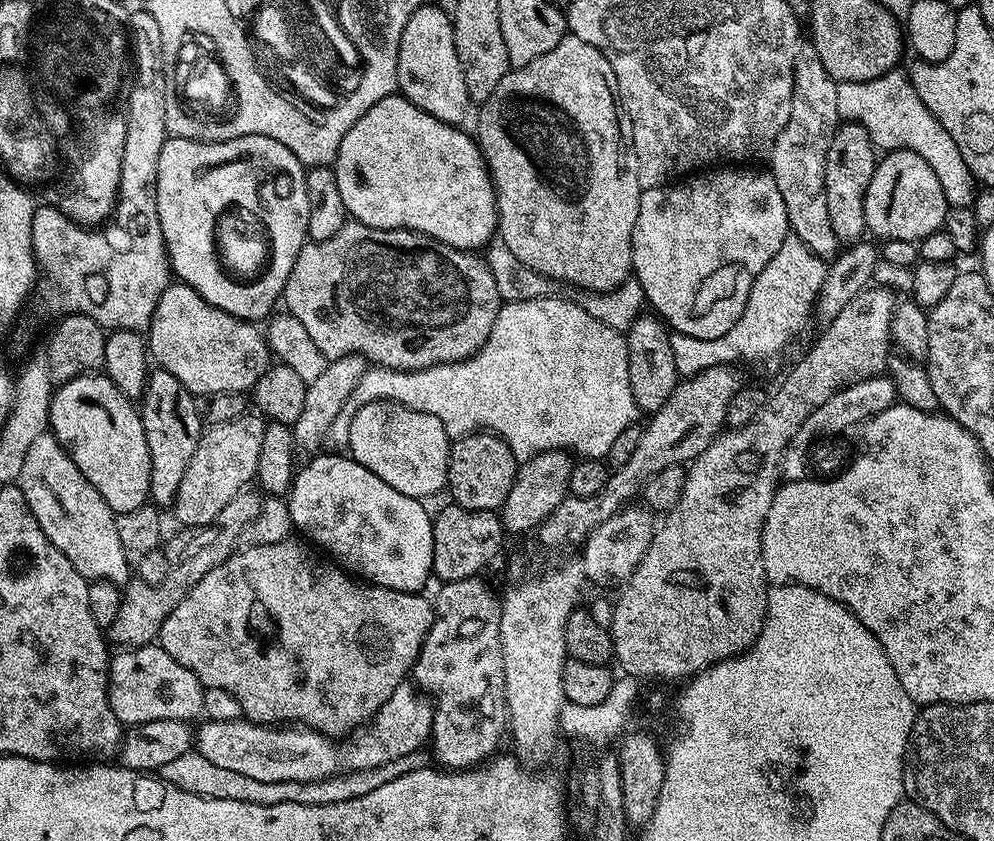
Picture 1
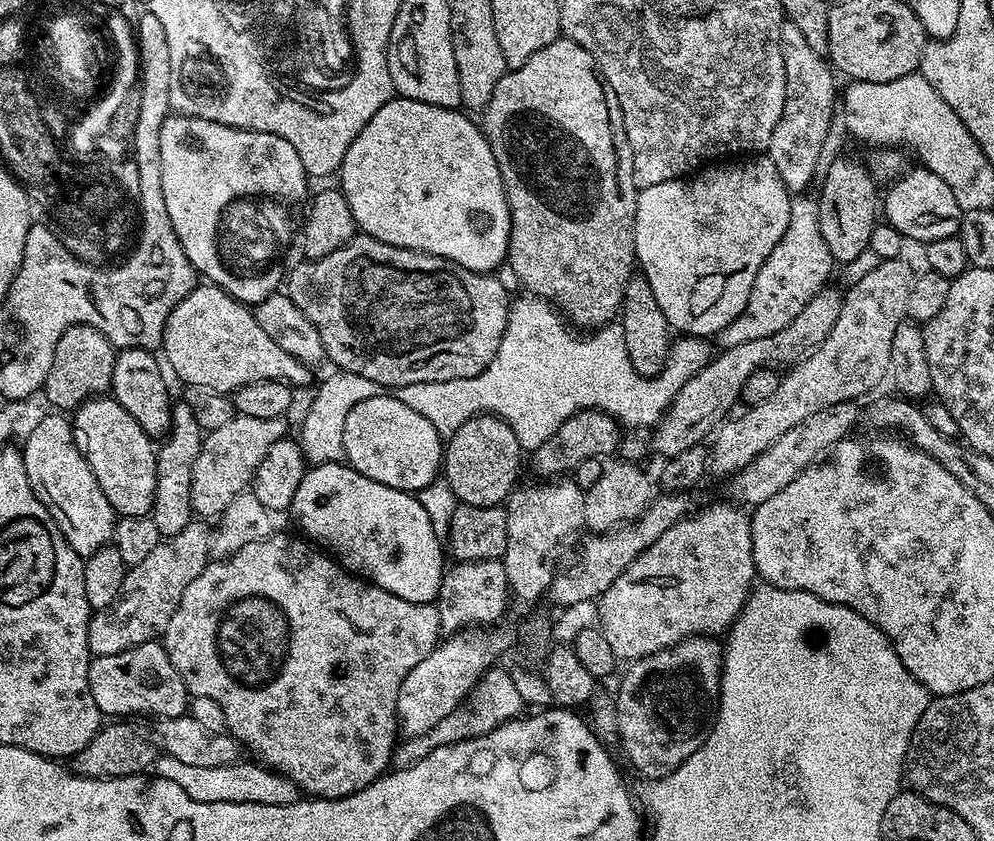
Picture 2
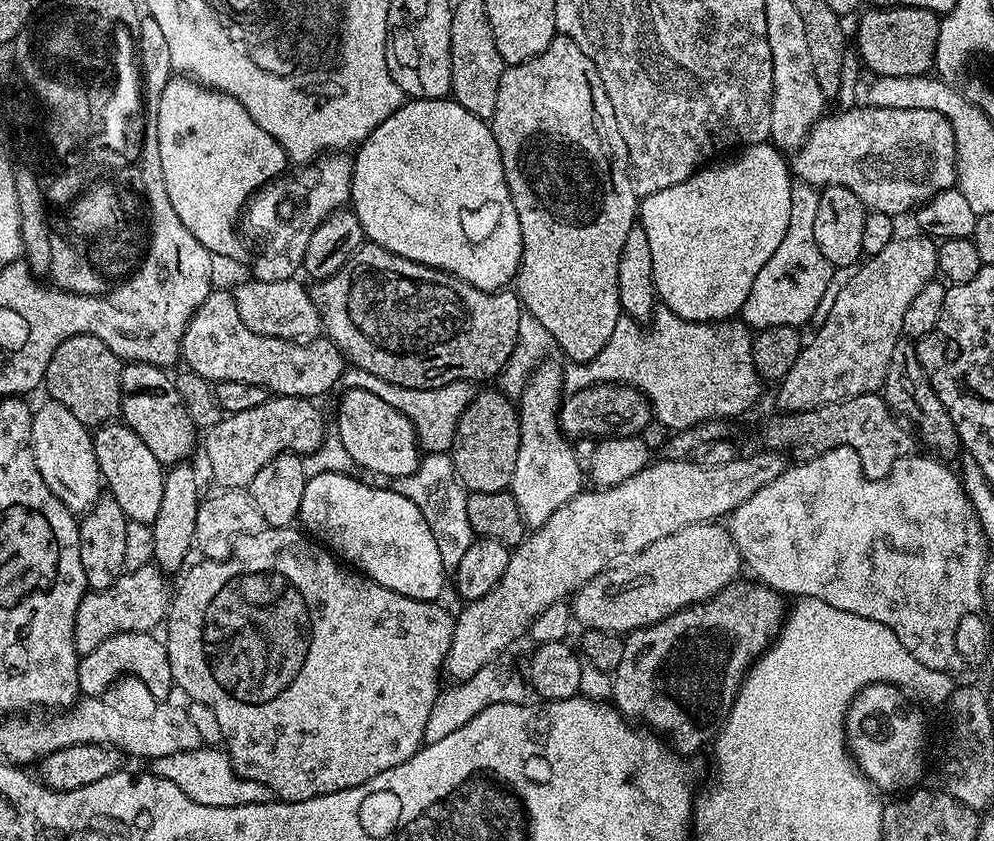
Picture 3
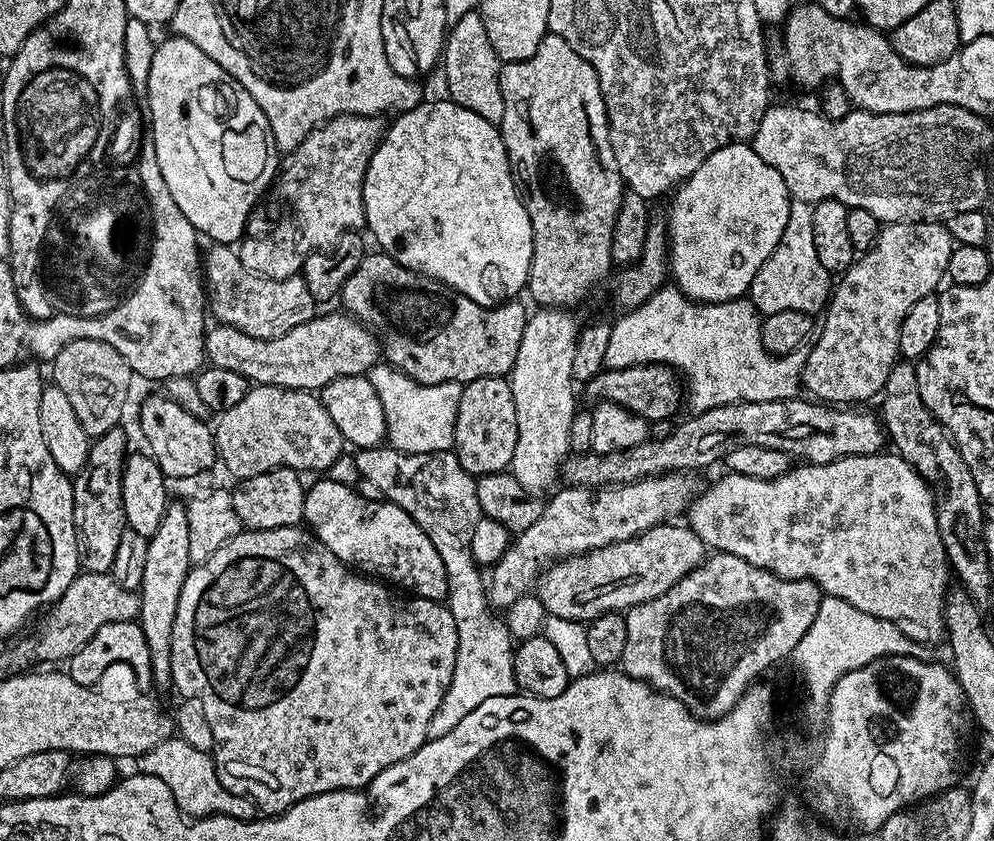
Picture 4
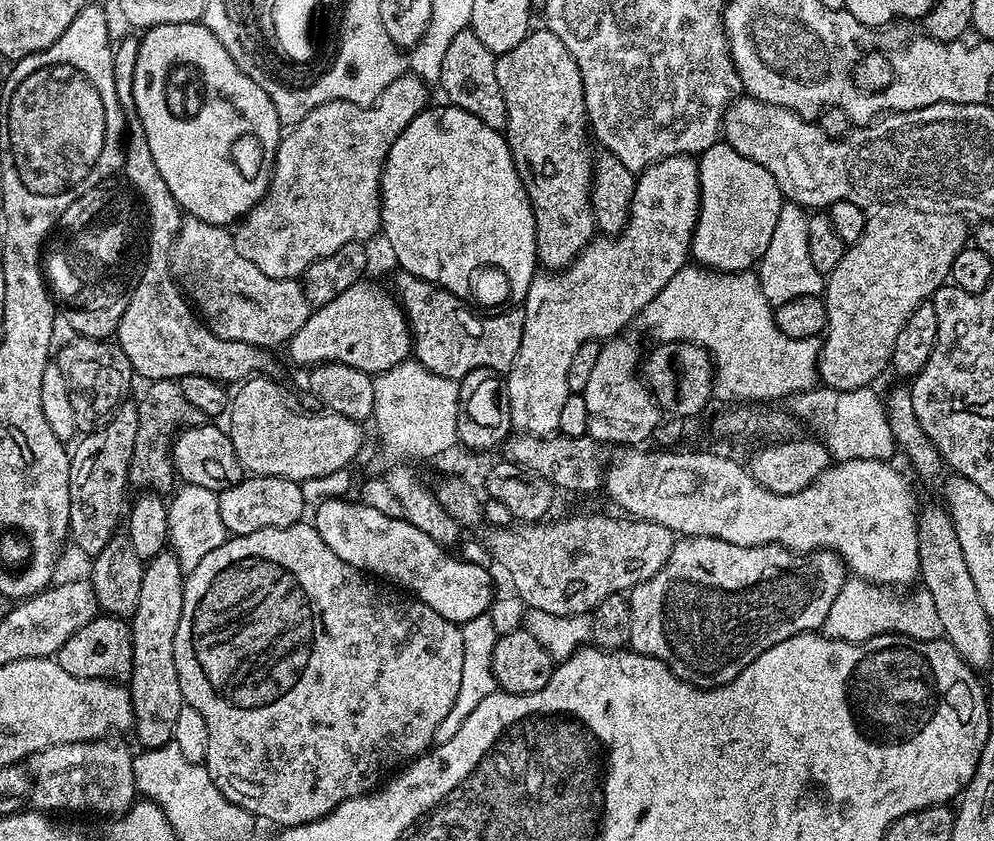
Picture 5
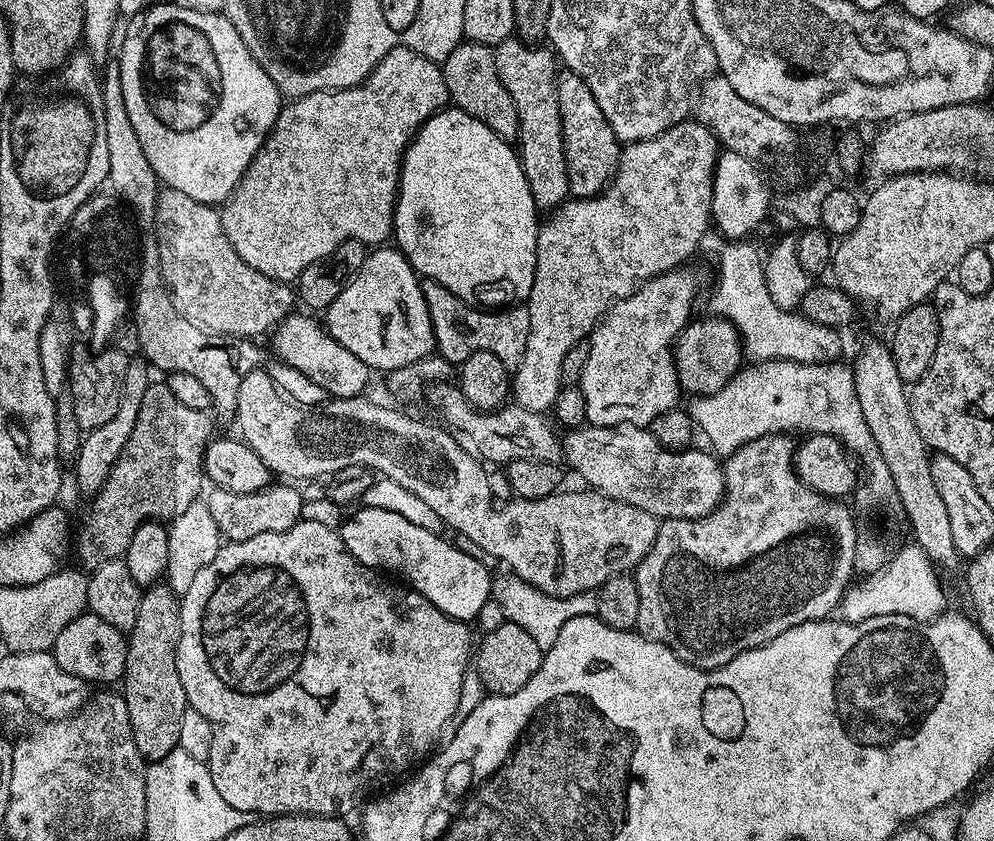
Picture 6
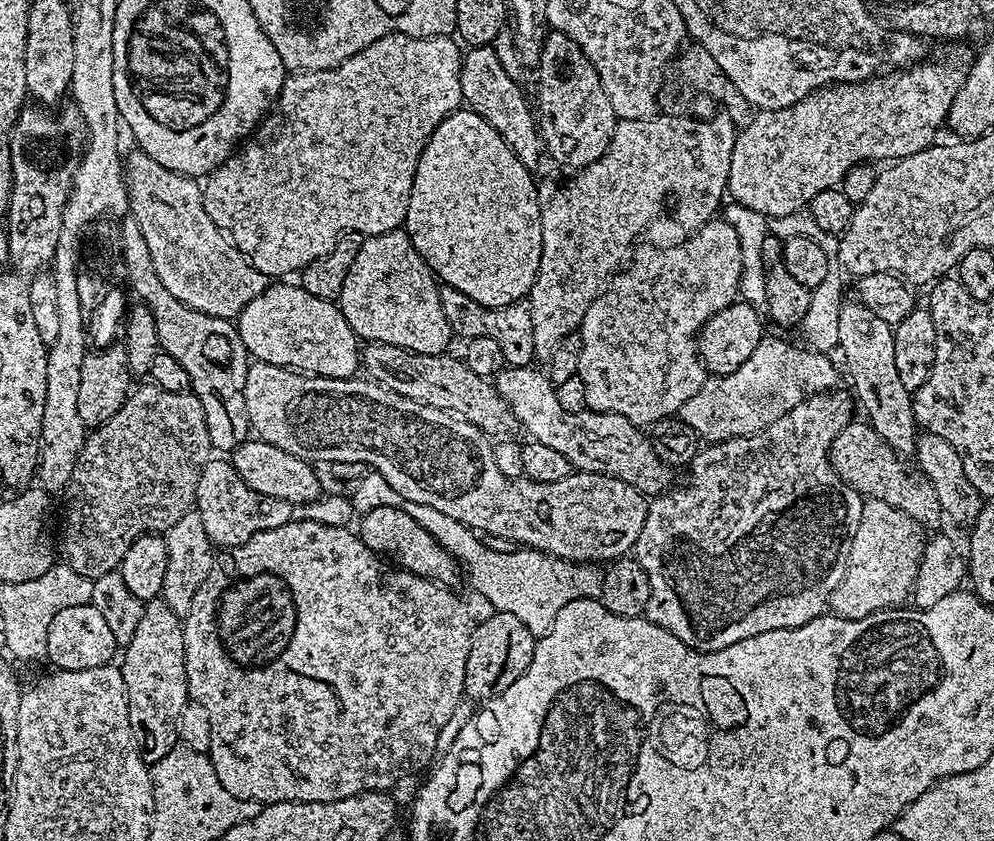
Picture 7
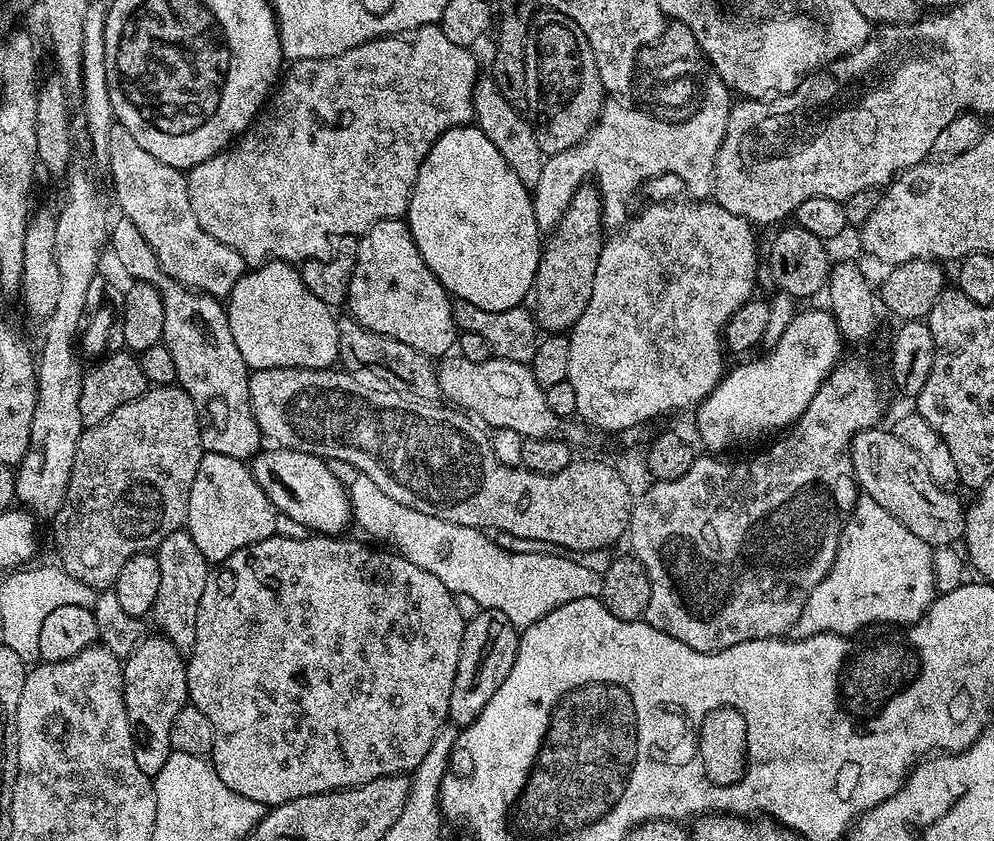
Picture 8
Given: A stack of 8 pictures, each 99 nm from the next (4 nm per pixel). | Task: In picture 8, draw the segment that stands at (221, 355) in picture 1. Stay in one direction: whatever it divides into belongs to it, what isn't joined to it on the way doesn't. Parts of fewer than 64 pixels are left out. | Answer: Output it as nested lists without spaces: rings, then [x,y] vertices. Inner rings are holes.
[[[400,218],[380,220],[359,237],[357,244],[360,245],[354,248],[356,268],[352,271],[346,301],[346,308],[352,311],[349,313],[355,320],[371,332],[414,346],[414,350],[423,356],[440,358],[451,353],[458,340],[458,329],[452,317],[453,301],[450,293],[440,285],[438,277],[426,266],[407,223]]]

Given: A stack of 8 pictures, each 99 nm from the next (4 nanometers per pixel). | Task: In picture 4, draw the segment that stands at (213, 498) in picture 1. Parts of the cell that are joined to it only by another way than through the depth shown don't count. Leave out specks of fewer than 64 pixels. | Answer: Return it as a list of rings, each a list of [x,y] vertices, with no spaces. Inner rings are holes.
[[[273,384],[249,387],[246,398],[242,398],[238,406],[219,413],[214,435],[219,463],[224,463],[225,470],[236,476],[237,481],[275,468],[292,468],[301,474],[324,474],[334,461],[341,459],[343,452],[340,451],[346,448],[344,435],[334,426],[334,418],[330,418],[315,391],[300,392]]]

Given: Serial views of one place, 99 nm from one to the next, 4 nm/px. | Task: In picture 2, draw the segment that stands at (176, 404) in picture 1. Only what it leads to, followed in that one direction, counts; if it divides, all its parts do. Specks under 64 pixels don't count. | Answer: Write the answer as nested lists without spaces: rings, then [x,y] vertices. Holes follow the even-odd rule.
[[[182,402],[173,403],[172,421],[168,423],[168,431],[156,448],[156,481],[150,513],[161,537],[179,534],[194,519],[190,502],[190,482],[194,482],[194,462],[198,462],[198,450],[202,450],[205,435],[204,429],[200,428],[198,421],[194,419],[190,406]]]

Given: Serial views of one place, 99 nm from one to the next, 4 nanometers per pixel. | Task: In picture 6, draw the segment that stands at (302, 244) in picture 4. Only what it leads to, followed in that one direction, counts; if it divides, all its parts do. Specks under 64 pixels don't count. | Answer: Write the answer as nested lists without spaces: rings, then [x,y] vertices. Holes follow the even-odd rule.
[[[403,46],[390,50],[390,54],[386,54],[386,58],[382,58],[382,62],[378,62],[376,69],[361,84],[355,84],[353,88],[315,91],[298,97],[293,104],[285,103],[281,107],[278,118],[265,138],[263,146],[260,147],[258,154],[245,170],[244,177],[240,179],[238,186],[232,192],[232,197],[225,200],[219,209],[222,230],[226,230],[226,238],[230,238],[230,246],[234,246],[238,258],[242,258],[242,262],[246,262],[246,266],[254,266],[254,270],[258,270],[258,274],[266,274],[266,278],[271,280],[295,282],[302,274],[302,270],[306,270],[306,266],[326,258],[347,240],[360,240],[369,246],[383,245],[387,241],[384,239],[387,236],[389,239],[394,232],[392,219],[396,213],[396,193],[400,191],[400,164],[404,161],[404,151],[412,143],[417,130],[434,113],[441,111],[449,103],[441,65],[437,61]]]

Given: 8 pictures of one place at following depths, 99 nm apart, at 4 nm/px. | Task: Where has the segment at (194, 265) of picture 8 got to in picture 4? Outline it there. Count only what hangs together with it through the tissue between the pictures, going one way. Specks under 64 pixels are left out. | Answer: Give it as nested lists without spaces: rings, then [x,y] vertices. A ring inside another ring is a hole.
[[[213,243],[212,249],[202,256],[202,275],[206,289],[206,304],[219,323],[242,330],[254,338],[269,340],[278,338],[294,326],[311,320],[318,312],[318,301],[306,290],[303,275],[297,274],[285,280],[271,280],[246,270],[240,261],[240,253],[227,244]]]

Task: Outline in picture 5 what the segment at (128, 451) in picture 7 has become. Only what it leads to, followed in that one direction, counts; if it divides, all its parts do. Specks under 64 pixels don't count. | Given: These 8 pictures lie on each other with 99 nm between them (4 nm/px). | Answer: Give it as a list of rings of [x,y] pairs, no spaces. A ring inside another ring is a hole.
[[[154,380],[147,386],[149,388],[145,390],[144,397],[138,400],[138,438],[134,438],[134,454],[128,478],[140,490],[151,490],[160,494],[163,493],[163,488],[173,487],[173,440],[181,430],[201,423],[202,417],[198,410],[194,410],[194,406],[190,406],[190,402],[186,402],[176,380]]]

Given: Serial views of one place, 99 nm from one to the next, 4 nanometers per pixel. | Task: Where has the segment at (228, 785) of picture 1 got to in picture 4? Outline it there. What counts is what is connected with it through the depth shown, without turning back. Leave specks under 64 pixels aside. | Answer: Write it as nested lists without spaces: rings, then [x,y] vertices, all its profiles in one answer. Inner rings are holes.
[[[179,738],[164,740],[158,746],[141,754],[138,757],[138,764],[143,775],[162,778],[162,782],[170,786],[170,794],[174,794],[174,802],[185,817],[229,816],[246,821],[257,819],[256,803],[248,796],[239,796],[226,790],[226,786],[218,782],[216,763],[212,761],[211,755],[202,750],[194,750],[190,742]]]

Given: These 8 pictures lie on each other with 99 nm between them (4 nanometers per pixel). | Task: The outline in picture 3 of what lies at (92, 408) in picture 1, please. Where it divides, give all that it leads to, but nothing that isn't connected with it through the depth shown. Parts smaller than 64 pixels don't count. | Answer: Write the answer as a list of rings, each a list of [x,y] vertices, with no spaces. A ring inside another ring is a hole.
[[[123,422],[104,424],[95,429],[92,441],[107,495],[112,496],[118,506],[122,506],[122,514],[126,514],[129,521],[152,525],[154,518],[158,518],[158,509],[162,503],[165,465],[154,458],[146,442],[142,442],[142,438],[138,438],[138,434],[134,434],[134,430],[130,430]]]

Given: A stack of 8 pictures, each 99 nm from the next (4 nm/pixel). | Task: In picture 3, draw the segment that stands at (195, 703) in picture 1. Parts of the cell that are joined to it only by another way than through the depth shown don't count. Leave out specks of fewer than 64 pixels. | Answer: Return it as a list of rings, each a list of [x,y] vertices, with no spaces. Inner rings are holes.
[[[119,632],[106,642],[94,646],[90,654],[81,656],[78,666],[78,686],[84,696],[101,697],[117,680],[125,676],[136,676],[154,694],[154,698],[167,701],[171,692],[174,692],[172,671],[168,646],[163,639],[160,640],[152,632]]]

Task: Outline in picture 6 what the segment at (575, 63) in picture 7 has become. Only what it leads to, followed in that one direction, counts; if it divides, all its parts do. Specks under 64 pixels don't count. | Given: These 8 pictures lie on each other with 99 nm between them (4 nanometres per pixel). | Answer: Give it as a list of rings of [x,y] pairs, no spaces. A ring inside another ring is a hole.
[[[561,71],[556,78],[556,97],[562,118],[564,161],[568,170],[568,191],[573,197],[598,196],[612,182],[620,165],[622,142],[610,130],[610,122],[602,114],[594,94],[578,74]]]

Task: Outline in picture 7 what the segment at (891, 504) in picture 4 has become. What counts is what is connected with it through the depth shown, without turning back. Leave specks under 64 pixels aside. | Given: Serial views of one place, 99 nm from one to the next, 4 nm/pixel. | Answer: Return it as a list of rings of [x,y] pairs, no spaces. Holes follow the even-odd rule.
[[[505,366],[496,373],[494,387],[496,393],[504,399],[505,406],[512,411],[512,417],[517,425],[529,432],[532,440],[542,442],[542,446],[551,446],[558,450],[558,454],[566,454],[566,458],[572,463],[573,469],[581,472],[603,472],[606,476],[613,476],[619,480],[625,480],[628,484],[634,484],[636,489],[649,497],[659,496],[669,491],[668,472],[669,465],[661,462],[656,451],[652,449],[652,441],[644,436],[639,427],[631,424],[626,418],[609,412],[567,412],[562,410],[562,402],[558,402],[553,381],[547,375],[535,372],[532,366]]]

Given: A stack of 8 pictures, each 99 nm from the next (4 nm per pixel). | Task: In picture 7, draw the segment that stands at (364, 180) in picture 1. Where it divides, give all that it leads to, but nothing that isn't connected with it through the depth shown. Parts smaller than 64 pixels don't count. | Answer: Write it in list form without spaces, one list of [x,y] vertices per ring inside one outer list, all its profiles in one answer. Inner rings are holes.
[[[457,110],[437,126],[416,167],[416,177],[408,203],[411,215],[406,221],[406,231],[412,237],[413,246],[418,249],[441,285],[449,284],[447,287],[451,291],[466,294],[466,298],[470,298],[474,304],[479,304],[482,308],[511,309],[527,297],[536,281],[542,258],[542,222],[540,221],[542,204],[539,199],[536,201],[536,184],[532,181],[532,175],[530,169],[512,153],[504,137],[498,134],[498,130],[491,128],[478,113],[471,110]]]

